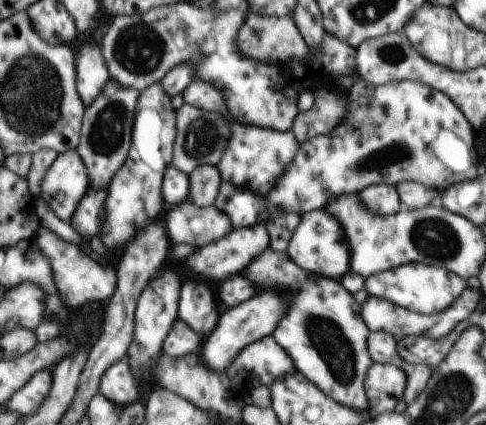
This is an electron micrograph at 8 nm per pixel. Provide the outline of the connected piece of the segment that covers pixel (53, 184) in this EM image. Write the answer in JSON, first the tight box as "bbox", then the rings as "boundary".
{"bbox":[40,149,91,222],"boundary":[[[76,149],[58,154],[40,187],[40,196],[55,215],[69,222],[91,187],[87,166]]]}

